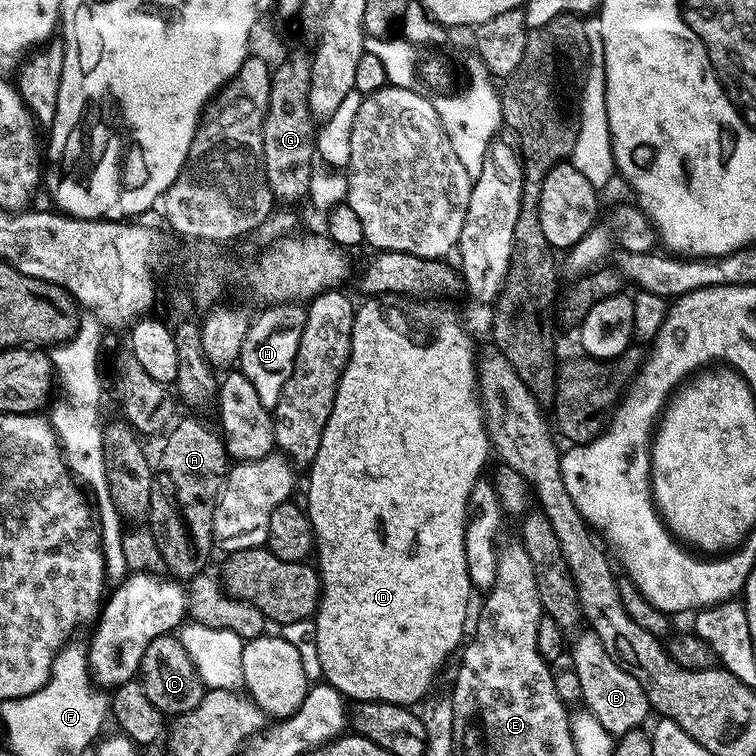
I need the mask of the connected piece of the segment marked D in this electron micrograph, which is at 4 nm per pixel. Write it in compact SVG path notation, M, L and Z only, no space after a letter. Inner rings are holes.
M368 298L363 301L365 304L355 309L352 317L352 341L350 342L350 354L348 355L348 364L344 368L342 378L338 382L338 390L334 394L334 406L330 410L330 418L326 422L326 430L322 430L322 442L318 446L318 454L312 459L308 472L308 504L306 511L312 530L316 534L316 546L314 549L315 559L320 559L318 571L320 574L320 583L322 585L322 595L320 606L316 609L314 621L317 626L317 646L318 662L323 679L327 683L339 690L341 695L349 701L364 700L374 704L402 704L405 706L416 706L416 703L423 698L428 687L432 684L432 679L436 676L436 671L440 668L440 663L451 654L452 651L461 647L464 636L464 623L468 620L468 603L472 600L474 589L470 582L470 574L466 570L466 542L464 541L464 524L468 521L468 495L470 490L474 490L474 482L481 479L484 463L490 456L490 441L488 438L488 427L484 424L484 406L480 399L478 391L478 355L472 349L472 340L468 337L468 332L462 325L456 321L456 312L448 305L448 302L416 302L412 309L409 310L408 316L384 316L385 301L380 298ZM412 324L420 332L412 332Z

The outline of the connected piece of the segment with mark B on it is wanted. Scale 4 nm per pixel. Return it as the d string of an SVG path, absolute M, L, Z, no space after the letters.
M591 630L585 632L576 642L576 646L571 647L572 668L576 671L576 680L580 683L580 692L584 695L583 707L591 712L592 716L598 720L602 730L606 731L613 738L627 735L628 732L637 731L640 724L647 716L650 716L648 699L638 682L610 654L606 654L606 646L598 642L598 638Z

